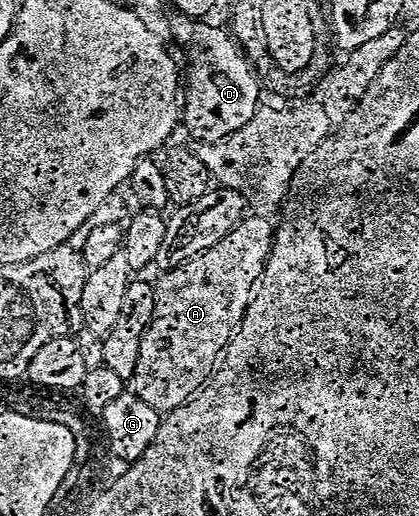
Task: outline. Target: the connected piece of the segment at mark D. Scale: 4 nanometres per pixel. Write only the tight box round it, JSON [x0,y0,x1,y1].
[173,17,263,143]

